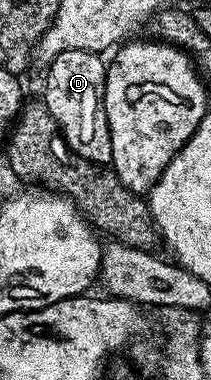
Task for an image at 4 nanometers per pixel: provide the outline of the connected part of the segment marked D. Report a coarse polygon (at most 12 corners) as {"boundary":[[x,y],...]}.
{"boundary":[[67,51],[47,67],[45,107],[74,154],[113,160],[107,62]]}

